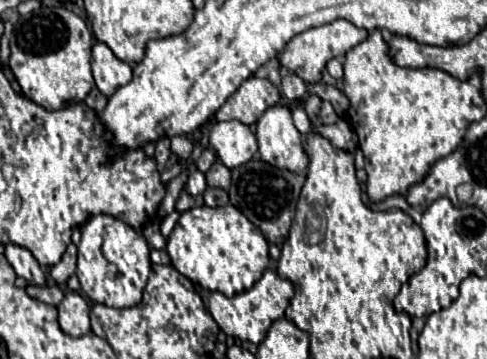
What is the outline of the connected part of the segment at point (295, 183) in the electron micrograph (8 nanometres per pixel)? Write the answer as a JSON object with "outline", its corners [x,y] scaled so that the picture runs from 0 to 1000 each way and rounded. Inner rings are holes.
{"outline":[[[528,437],[474,476],[478,476],[478,504],[470,526],[474,571],[487,577],[520,627],[528,627],[552,677],[565,677],[577,688],[585,677],[585,660],[593,655],[593,638],[606,604],[606,571],[626,499],[610,482],[556,465],[552,454]]]}

